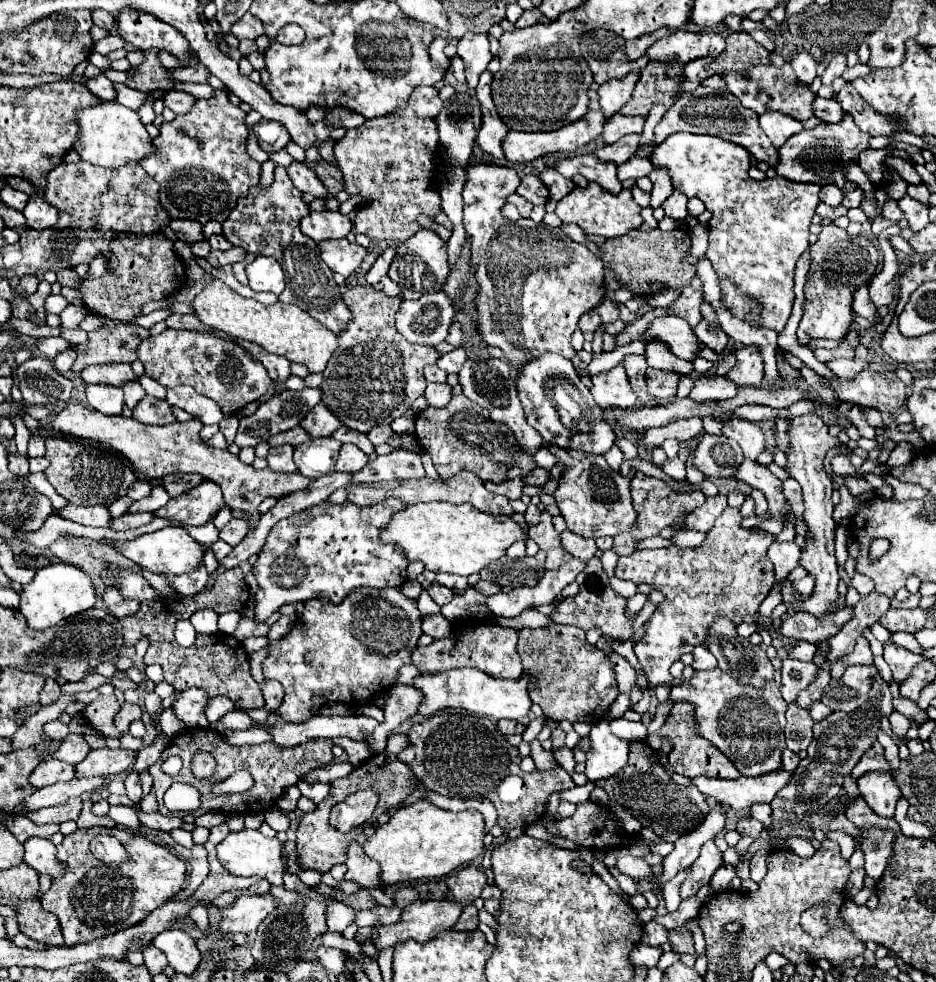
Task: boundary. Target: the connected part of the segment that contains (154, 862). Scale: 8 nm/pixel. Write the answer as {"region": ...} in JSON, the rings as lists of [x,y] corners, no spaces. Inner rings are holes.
{"region":[[[76,829],[72,835],[66,835],[64,841],[56,845],[56,849],[58,859],[68,863],[68,871],[64,873],[64,877],[52,881],[50,891],[42,897],[42,907],[58,917],[66,945],[88,943],[136,925],[158,905],[176,895],[184,885],[184,861],[170,853],[168,847],[162,847],[160,843],[154,843],[142,835],[134,835],[134,831],[128,829]],[[98,833],[116,837],[124,845],[128,861],[112,865],[104,863],[102,867],[96,867],[96,859],[90,853],[88,845],[90,839]]]}

